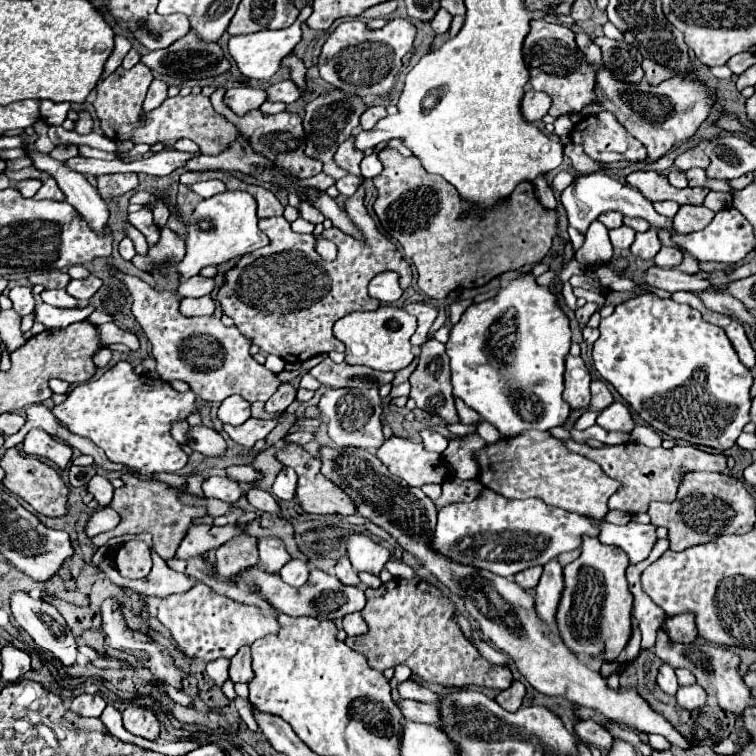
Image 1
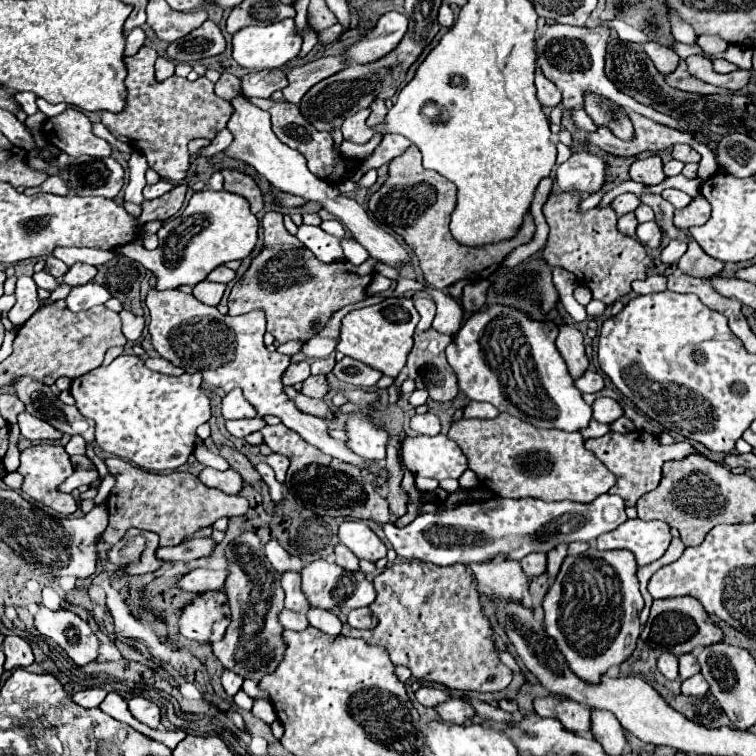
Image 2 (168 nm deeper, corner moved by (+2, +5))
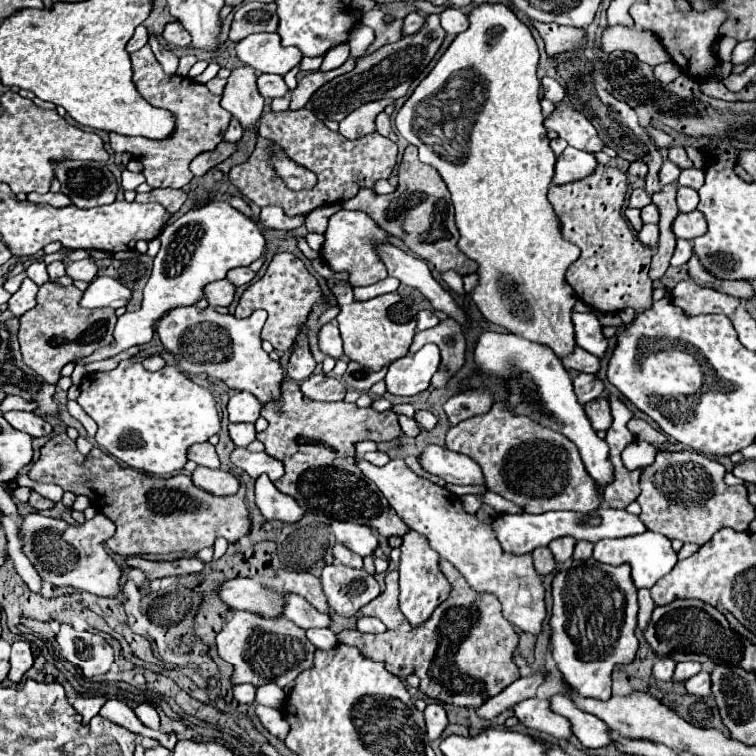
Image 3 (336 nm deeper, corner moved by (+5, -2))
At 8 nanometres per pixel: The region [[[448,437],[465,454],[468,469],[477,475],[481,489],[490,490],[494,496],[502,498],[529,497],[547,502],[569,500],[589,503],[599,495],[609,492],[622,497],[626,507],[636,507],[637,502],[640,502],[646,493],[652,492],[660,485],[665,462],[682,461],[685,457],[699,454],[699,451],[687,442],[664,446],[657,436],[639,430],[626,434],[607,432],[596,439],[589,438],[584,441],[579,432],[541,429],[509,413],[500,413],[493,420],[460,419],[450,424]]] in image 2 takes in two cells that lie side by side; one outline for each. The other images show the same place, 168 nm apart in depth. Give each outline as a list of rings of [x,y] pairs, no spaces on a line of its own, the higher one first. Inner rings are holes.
[[[500,413],[493,420],[460,419],[450,424],[448,437],[465,454],[468,469],[477,475],[481,489],[492,491],[494,496],[589,503],[617,484],[617,476],[588,451],[579,432],[541,429]]]
[[[634,430],[626,434],[607,432],[606,435],[596,439],[589,438],[584,441],[588,451],[593,452],[603,462],[605,468],[617,476],[617,484],[609,489],[609,493],[622,497],[626,507],[636,507],[637,502],[640,502],[646,493],[652,492],[660,485],[665,462],[682,461],[685,457],[699,454],[699,451],[687,442],[675,442],[664,446],[657,438],[652,434]]]

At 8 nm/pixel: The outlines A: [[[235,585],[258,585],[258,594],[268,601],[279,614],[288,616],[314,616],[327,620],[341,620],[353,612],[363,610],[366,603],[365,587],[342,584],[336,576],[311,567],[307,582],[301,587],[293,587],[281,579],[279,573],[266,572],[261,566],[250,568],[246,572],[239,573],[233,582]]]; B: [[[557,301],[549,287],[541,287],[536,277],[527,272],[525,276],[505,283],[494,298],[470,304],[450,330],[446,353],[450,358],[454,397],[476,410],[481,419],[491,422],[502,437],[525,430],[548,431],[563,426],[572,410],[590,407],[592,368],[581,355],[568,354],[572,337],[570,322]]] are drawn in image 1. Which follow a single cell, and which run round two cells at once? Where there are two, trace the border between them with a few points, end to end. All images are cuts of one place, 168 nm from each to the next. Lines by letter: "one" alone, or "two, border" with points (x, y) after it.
A: one
B: two, border (568, 355), (564, 358), (565, 367), (561, 395), (572, 409)

